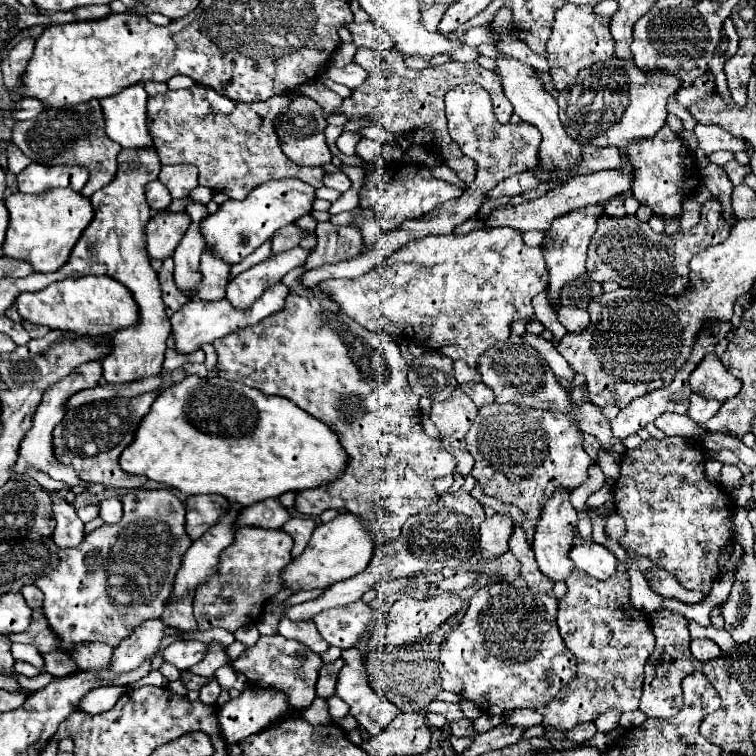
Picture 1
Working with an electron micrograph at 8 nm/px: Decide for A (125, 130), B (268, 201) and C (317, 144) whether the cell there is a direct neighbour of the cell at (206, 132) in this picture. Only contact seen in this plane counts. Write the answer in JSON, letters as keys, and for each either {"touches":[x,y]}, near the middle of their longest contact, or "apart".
{"A":{"touches":[147,122]},"B":{"touches":[271,180]},"C":{"touches":[280,145]}}

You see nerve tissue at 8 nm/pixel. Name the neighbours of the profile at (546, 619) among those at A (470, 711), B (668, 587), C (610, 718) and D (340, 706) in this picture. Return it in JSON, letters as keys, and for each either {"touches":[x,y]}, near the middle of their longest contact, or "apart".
{"A":{"touches":[474,704]},"B":"apart","C":"apart","D":"apart"}

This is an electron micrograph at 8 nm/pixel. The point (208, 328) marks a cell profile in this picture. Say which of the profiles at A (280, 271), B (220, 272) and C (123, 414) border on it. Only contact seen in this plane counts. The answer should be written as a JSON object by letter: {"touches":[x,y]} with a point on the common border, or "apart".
{"A":{"touches":[254,301]},"B":{"touches":[206,300]},"C":"apart"}

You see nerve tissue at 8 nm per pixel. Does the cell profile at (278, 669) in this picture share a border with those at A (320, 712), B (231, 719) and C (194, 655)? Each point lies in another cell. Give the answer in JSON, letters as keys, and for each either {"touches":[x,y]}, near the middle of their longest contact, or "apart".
{"A":{"touches":[310,705]},"B":{"touches":[272,690]},"C":"apart"}

